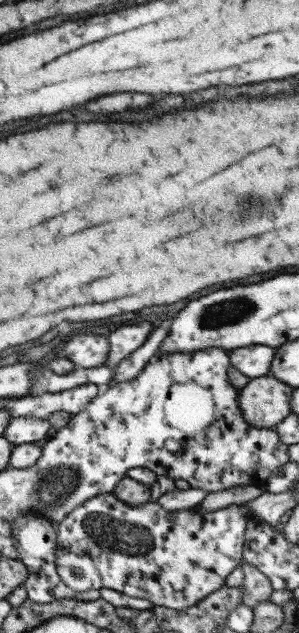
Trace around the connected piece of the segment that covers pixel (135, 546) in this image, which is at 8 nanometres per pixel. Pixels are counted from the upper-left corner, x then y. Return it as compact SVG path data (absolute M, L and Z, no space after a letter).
M111 493L98 494L75 507L56 524L55 572L66 587L76 592L112 589L127 597L146 599L154 606L180 612L222 588L228 573L240 565L250 517L253 517L251 511L243 504L206 513L196 513L193 508L166 511L157 501L130 506Z

